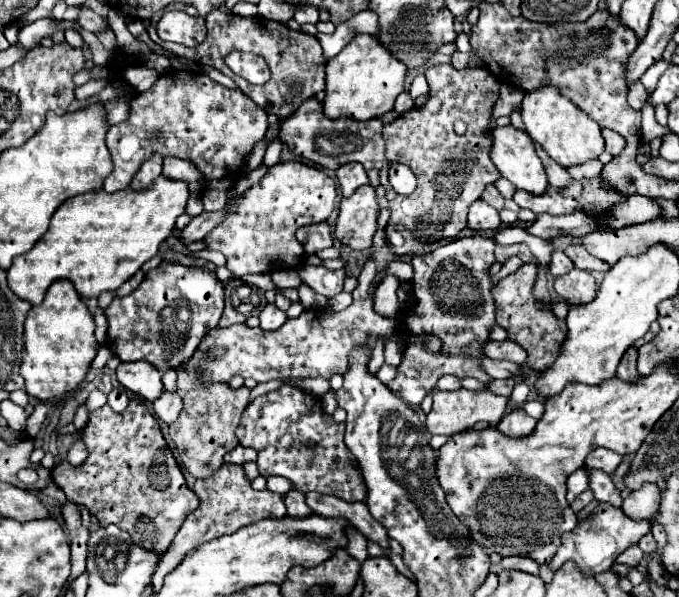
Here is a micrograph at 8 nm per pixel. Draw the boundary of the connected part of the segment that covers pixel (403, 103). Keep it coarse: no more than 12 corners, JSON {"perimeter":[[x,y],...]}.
{"perimeter":[[400,93],[394,103],[396,113],[406,113],[414,107],[408,93]]}

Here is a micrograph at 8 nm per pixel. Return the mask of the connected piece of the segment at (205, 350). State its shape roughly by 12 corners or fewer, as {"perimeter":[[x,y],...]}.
{"perimeter":[[366,259],[354,303],[306,309],[278,331],[216,327],[182,363],[202,383],[344,375],[388,339]]}

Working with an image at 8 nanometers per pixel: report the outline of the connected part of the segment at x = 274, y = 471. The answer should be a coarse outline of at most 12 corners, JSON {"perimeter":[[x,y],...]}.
{"perimeter":[[298,387],[254,399],[240,445],[260,475],[364,501],[344,423]]}

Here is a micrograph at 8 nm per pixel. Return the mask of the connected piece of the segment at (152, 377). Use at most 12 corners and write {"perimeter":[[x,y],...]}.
{"perimeter":[[146,361],[122,363],[118,381],[154,403],[164,391],[158,369]]}

